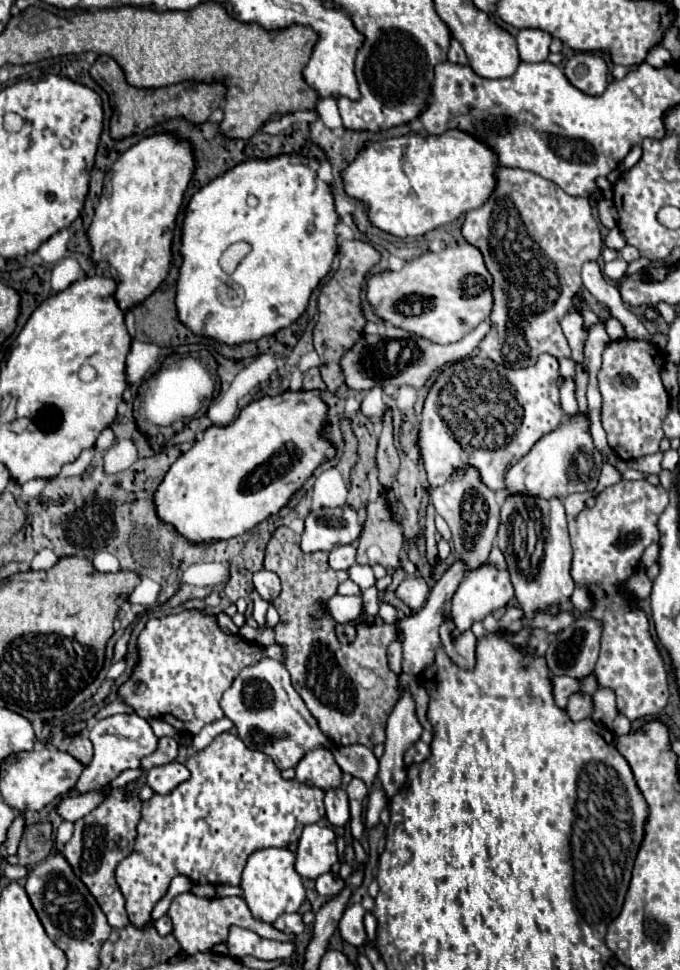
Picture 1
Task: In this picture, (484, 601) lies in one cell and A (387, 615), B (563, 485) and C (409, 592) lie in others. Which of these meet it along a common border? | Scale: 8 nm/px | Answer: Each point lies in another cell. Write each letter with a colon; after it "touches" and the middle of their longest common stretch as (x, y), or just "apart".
A: apart
B: apart
C: apart

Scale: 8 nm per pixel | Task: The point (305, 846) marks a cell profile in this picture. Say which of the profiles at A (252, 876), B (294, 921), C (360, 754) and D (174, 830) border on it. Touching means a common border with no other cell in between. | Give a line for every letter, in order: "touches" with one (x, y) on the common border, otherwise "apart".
A: touches (295, 868)
B: apart
C: apart
D: touches (305, 826)

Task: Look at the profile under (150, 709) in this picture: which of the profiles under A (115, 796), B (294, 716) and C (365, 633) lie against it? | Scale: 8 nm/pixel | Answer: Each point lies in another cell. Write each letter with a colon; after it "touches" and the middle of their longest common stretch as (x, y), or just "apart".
A: apart
B: touches (239, 673)
C: touches (285, 649)

